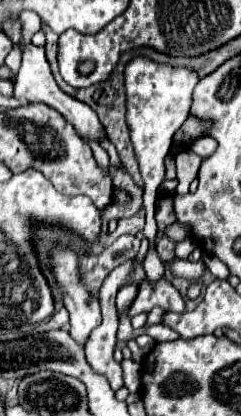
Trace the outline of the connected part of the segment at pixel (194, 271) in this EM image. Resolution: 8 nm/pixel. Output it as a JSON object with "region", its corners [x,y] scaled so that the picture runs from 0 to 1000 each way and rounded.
{"region":[[[714,623],[705,632],[689,632],[689,642],[705,642],[705,656],[722,666],[755,666],[755,671],[780,671],[780,675],[830,675],[846,651],[855,651],[855,632],[830,623],[830,627],[788,627],[788,623]]]}

